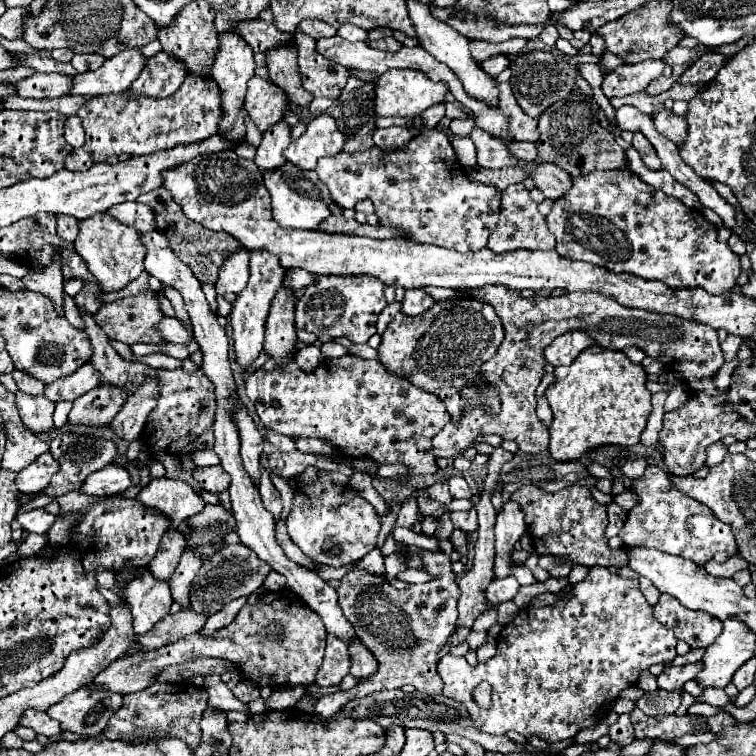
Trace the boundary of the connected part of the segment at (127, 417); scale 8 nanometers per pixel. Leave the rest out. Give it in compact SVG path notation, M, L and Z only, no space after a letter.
M148 376L140 384L140 390L128 396L126 404L112 420L112 428L116 430L118 438L132 442L140 436L140 432L144 430L144 418L148 418L148 410L156 406L156 390L160 390L160 382Z

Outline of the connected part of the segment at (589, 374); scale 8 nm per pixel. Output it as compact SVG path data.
M598 344L582 350L568 368L554 370L554 382L546 398L554 412L550 426L550 452L558 462L578 460L588 450L602 444L634 446L646 428L652 412L652 392L646 388L648 374L642 364L634 364L624 352L606 350Z

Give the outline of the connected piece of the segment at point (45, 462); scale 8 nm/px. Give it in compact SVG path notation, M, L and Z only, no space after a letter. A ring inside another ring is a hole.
M46 452L40 458L36 458L36 462L28 464L24 470L18 472L16 486L24 494L36 494L50 484L52 474L56 472L58 472L58 462L52 458L50 452Z

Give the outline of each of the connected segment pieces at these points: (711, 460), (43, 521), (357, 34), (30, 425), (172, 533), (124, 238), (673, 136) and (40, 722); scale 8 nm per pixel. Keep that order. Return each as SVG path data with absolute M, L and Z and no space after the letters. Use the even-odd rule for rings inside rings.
M714 442L712 446L708 446L708 450L706 450L706 466L718 466L720 462L722 462L722 458L724 458L724 454L728 452L728 448L726 448L726 444L724 442Z
M28 510L28 512L22 512L18 516L18 522L22 524L24 530L28 532L36 532L36 534L48 534L50 526L56 522L56 516L48 514L46 510Z
M352 24L340 26L340 30L336 30L336 34L338 34L340 38L348 40L348 42L360 42L360 40L366 40L366 36L368 36L366 30L362 30L362 28L358 28L358 26L352 26Z
M16 392L18 414L24 426L32 432L46 432L52 426L54 402L48 402L44 396L28 396L24 392Z
M168 530L164 536L162 536L162 542L160 542L160 548L158 548L158 554L154 556L154 560L148 564L150 572L156 576L156 578L162 578L162 580L168 580L172 576L172 572L176 570L178 566L178 560L184 552L184 536L178 532L178 530Z
M106 212L94 214L92 218L86 218L80 222L80 232L78 232L78 238L74 240L74 248L88 264L88 270L92 272L92 276L96 278L104 294L124 290L144 270L144 264L142 264L144 246L140 242L140 232L120 224L118 220L110 218Z
M668 108L660 110L656 116L654 116L654 124L656 124L656 130L670 138L674 144L682 144L684 142L684 136L686 136L686 130L688 130L688 124L682 116L674 116Z
M26 710L20 722L22 722L22 726L32 728L36 734L44 734L44 736L48 736L48 738L54 738L54 736L62 734L62 726L60 726L60 722L52 720L46 712Z

